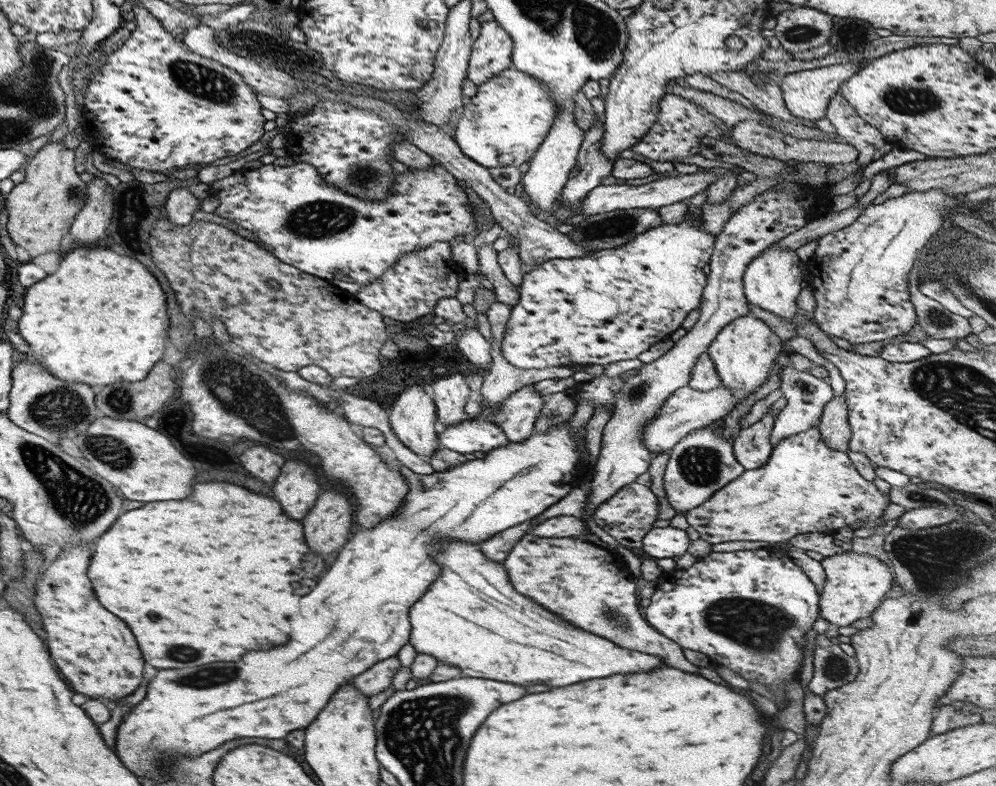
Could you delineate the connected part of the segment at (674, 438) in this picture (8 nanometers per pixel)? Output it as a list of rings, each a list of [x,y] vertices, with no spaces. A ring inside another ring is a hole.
[[[687,386],[679,388],[675,392],[671,392],[654,413],[654,416],[644,423],[644,428],[639,435],[640,444],[644,445],[652,457],[666,453],[687,434],[703,429],[710,423],[720,425],[722,417],[733,409],[736,402],[738,401],[732,398],[732,393],[723,386],[713,388],[708,392],[692,390]]]

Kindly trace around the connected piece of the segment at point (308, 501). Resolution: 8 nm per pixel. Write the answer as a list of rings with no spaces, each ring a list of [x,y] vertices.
[[[287,460],[281,468],[281,476],[273,484],[273,498],[281,504],[281,510],[289,520],[301,522],[317,498],[319,482],[313,470],[301,460]]]

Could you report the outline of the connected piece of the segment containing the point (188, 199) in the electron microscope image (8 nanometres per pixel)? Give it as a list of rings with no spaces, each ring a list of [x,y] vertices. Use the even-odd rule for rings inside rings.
[[[173,188],[165,198],[164,208],[173,226],[185,226],[192,220],[194,210],[201,210],[201,200],[193,197],[188,188]]]

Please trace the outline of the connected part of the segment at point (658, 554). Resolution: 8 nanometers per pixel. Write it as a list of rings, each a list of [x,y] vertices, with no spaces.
[[[652,528],[643,536],[642,549],[647,556],[656,560],[658,558],[679,557],[685,552],[691,540],[683,530],[671,528]]]

